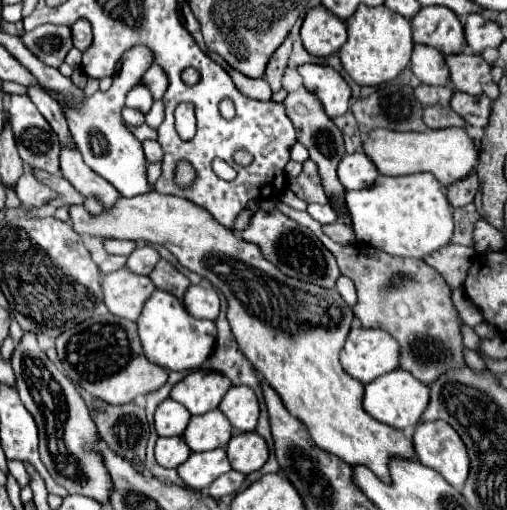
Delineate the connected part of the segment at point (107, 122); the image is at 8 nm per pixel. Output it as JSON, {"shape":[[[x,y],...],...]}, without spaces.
{"shape":[[[146,46],[130,48],[120,60],[120,68],[114,76],[114,84],[106,92],[96,92],[96,94],[84,98],[80,102],[80,106],[72,106],[66,100],[62,100],[60,94],[48,92],[62,106],[70,134],[72,134],[78,150],[82,152],[84,162],[96,174],[100,174],[104,180],[108,180],[122,196],[136,196],[136,194],[144,194],[144,192],[152,190],[150,184],[146,182],[146,158],[142,152],[142,144],[138,138],[134,138],[134,134],[130,130],[126,130],[126,126],[122,124],[122,118],[120,118],[120,110],[124,108],[126,94],[138,84],[138,80],[152,66],[152,62],[154,62],[154,58],[152,58],[150,50],[146,50]]]}

